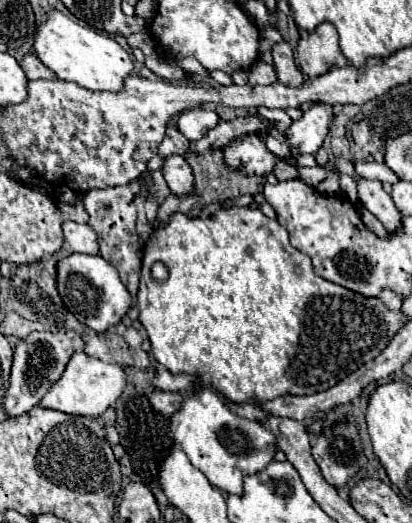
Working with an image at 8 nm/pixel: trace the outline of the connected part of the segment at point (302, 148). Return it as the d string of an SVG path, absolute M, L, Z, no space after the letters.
M312 104L300 120L292 122L288 130L288 144L292 146L292 154L316 154L330 132L334 116L336 114L330 104Z

